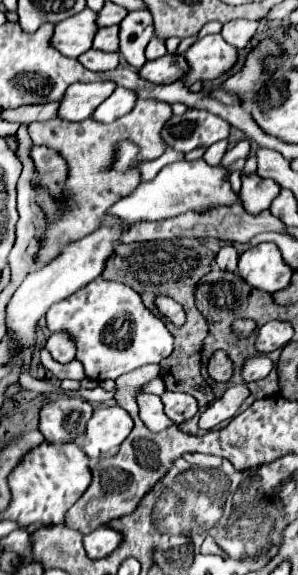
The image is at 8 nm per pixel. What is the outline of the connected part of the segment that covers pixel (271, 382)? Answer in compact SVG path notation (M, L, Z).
M272 372L272 374L270 374L268 378L264 378L264 380L250 382L248 388L250 388L252 394L243 402L239 410L240 412L246 410L255 400L258 400L258 398L266 398L266 396L278 394L278 374Z

